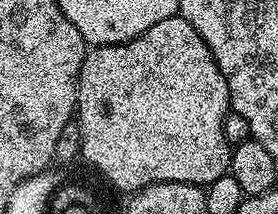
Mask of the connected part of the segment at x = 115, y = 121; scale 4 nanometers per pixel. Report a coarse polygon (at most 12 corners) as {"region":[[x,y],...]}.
{"region":[[189,20],[88,49],[82,161],[119,190],[226,175],[231,97]]}

